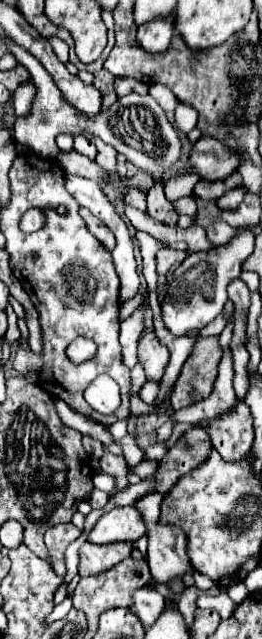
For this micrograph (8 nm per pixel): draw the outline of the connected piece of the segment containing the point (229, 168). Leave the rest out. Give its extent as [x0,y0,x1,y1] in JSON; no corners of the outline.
[185,137,241,181]

